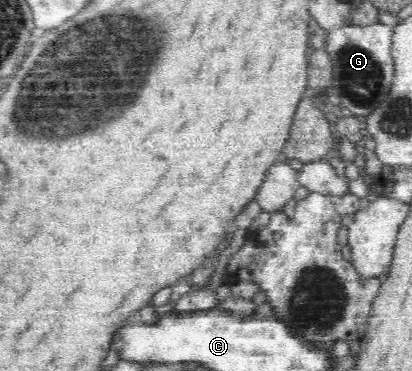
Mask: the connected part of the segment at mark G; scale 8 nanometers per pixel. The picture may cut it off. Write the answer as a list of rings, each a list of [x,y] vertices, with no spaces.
[[[375,20],[370,24],[343,24],[329,31],[327,53],[333,59],[333,81],[328,90],[341,112],[365,119],[376,111],[393,83],[394,63],[390,50],[392,27]]]

